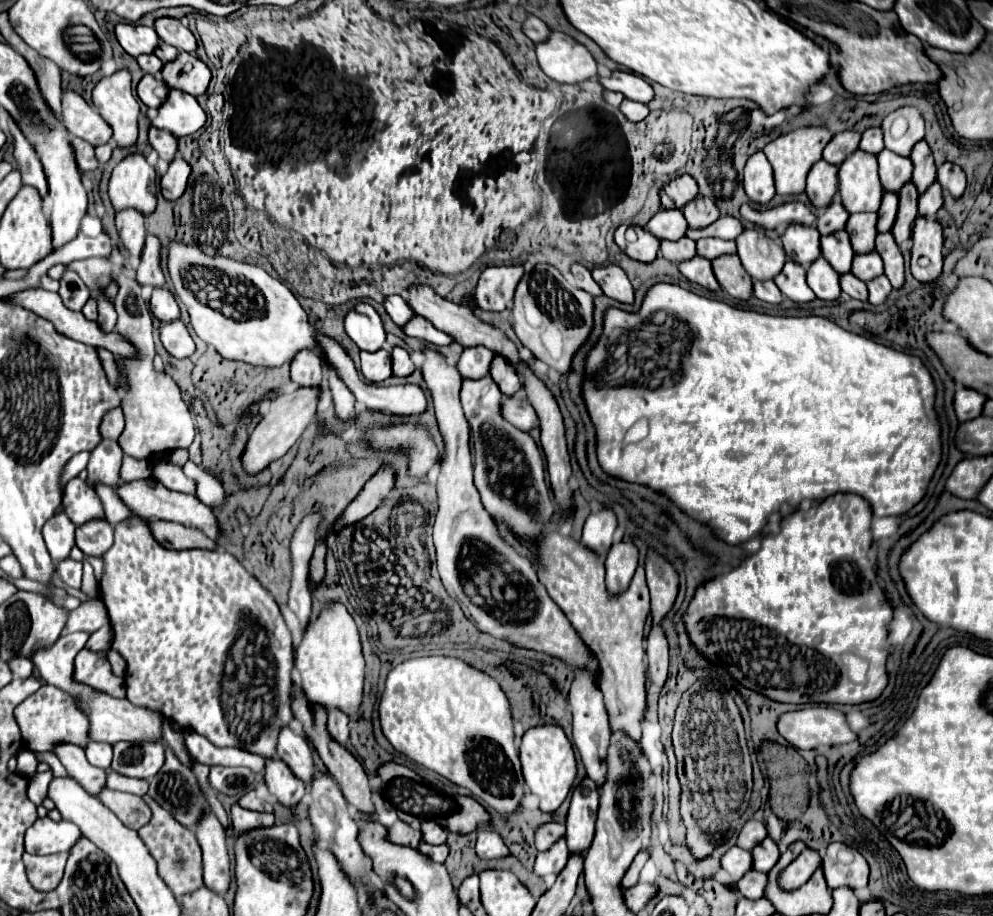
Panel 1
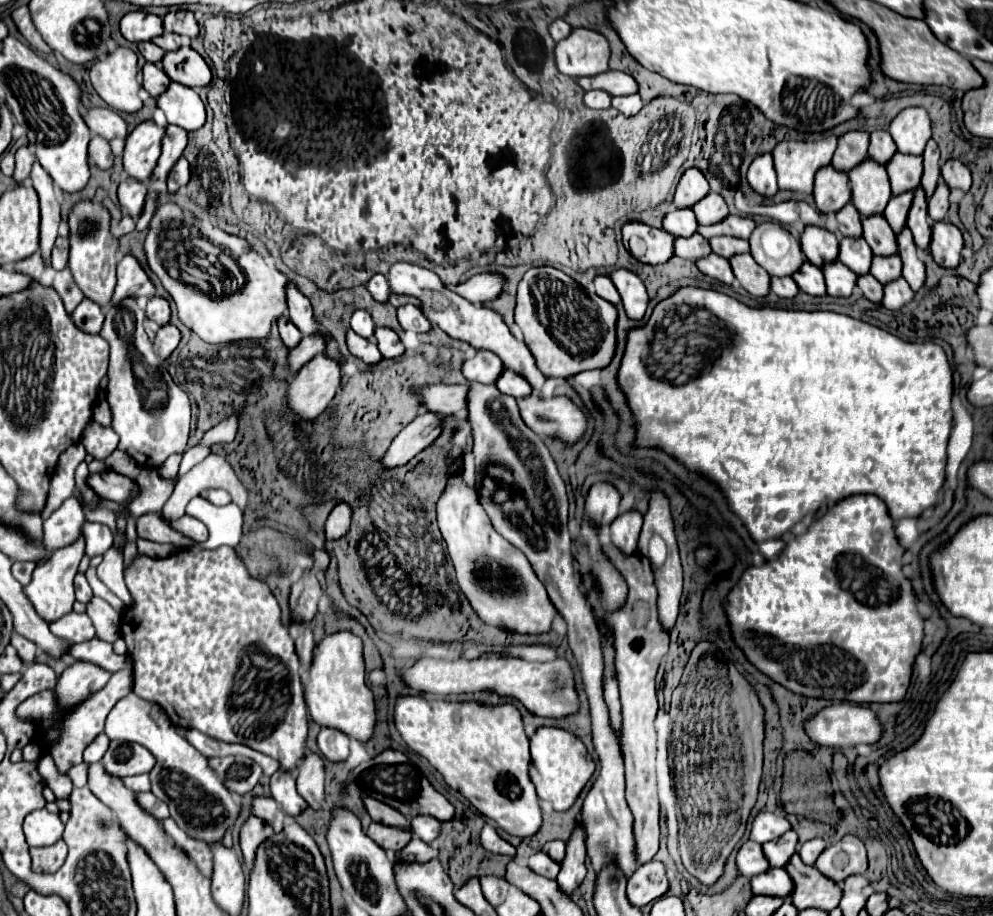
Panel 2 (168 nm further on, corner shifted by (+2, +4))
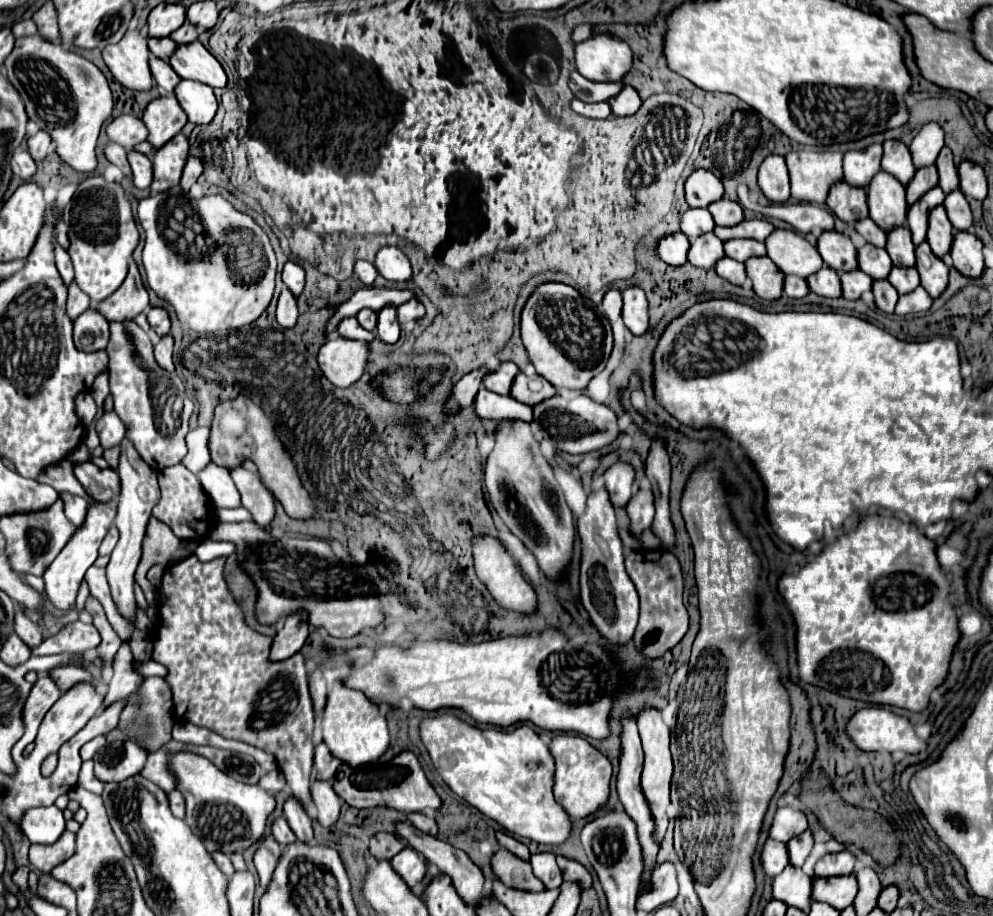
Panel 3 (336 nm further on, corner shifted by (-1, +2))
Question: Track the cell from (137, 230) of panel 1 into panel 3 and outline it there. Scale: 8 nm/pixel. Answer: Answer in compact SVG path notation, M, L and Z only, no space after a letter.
M128 150L128 160L134 172L134 184L136 188L148 188L152 182L152 162L146 154L136 152L136 150Z

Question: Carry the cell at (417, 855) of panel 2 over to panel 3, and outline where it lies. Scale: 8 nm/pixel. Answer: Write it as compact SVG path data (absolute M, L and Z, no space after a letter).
M404 848L390 860L390 864L396 870L396 874L400 874L400 878L408 884L408 888L414 888L426 876L424 858L412 848Z

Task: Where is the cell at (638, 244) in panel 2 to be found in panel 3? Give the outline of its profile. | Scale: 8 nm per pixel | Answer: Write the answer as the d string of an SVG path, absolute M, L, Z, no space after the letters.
M676 232L664 240L660 240L660 246L658 246L658 256L666 262L666 264L672 264L672 266L682 266L688 262L686 254L688 254L688 238L686 234L682 232Z

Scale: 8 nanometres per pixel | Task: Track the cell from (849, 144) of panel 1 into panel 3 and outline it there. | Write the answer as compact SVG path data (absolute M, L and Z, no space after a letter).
M872 144L866 150L850 150L844 154L844 180L850 186L868 188L868 182L880 172L882 144Z

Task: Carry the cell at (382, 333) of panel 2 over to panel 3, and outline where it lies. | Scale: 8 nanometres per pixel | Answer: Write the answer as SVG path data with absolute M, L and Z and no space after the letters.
M384 306L384 310L380 310L378 334L388 344L394 344L400 338L400 326L398 326L398 320L396 320L396 306Z

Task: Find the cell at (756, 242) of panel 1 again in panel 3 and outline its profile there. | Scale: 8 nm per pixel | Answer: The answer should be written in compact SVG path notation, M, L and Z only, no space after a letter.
M774 230L766 238L768 258L784 272L800 278L808 278L822 268L818 250L794 230Z

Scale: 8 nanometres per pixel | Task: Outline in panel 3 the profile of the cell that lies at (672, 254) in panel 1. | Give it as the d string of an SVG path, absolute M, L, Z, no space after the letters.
M708 232L708 234L702 234L698 236L692 246L690 246L690 252L688 252L688 262L692 266L698 266L698 268L714 268L720 258L724 258L724 248L722 248L722 240L716 238L716 234Z

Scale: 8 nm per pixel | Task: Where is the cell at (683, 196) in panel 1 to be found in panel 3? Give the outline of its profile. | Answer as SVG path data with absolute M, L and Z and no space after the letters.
M696 170L686 180L686 202L692 208L706 208L724 196L724 186L708 170Z

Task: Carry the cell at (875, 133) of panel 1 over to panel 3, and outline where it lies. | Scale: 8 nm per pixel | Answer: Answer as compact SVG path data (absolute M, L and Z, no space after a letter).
M898 140L884 142L884 158L882 158L882 170L892 174L898 182L908 186L912 180L912 174L916 174L916 166L912 162L910 150L906 144Z

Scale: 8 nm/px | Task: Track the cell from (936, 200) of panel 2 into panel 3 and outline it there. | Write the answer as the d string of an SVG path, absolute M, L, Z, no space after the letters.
M954 190L952 194L946 196L944 208L956 230L968 230L972 226L972 210L968 206L966 196L960 190Z

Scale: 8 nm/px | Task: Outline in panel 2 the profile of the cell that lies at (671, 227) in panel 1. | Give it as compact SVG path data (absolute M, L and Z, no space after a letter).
M681 208L681 210L671 210L663 218L663 230L673 234L673 236L691 236L697 230L697 220L691 208Z

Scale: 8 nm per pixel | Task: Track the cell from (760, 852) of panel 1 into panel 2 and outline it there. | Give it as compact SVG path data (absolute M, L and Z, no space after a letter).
M789 830L783 836L779 836L777 840L765 842L763 852L765 852L765 858L769 858L771 866L783 866L795 852L795 846L797 846L797 834L793 830Z

